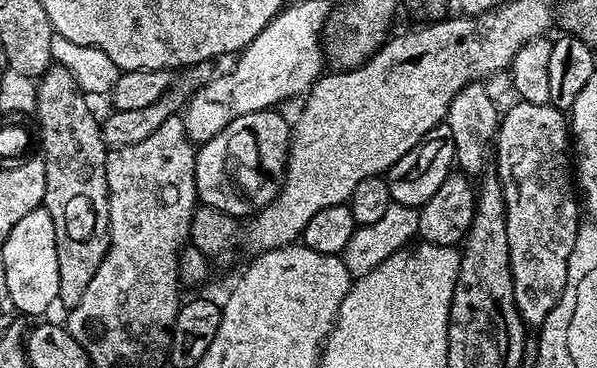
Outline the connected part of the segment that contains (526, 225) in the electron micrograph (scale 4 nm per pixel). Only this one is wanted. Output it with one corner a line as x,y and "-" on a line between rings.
551,103
516,105
515,132
503,130
497,136
497,175
505,198
513,298
524,325
542,326
565,290
569,254
573,254
573,242
581,227
581,204
573,187
568,117

